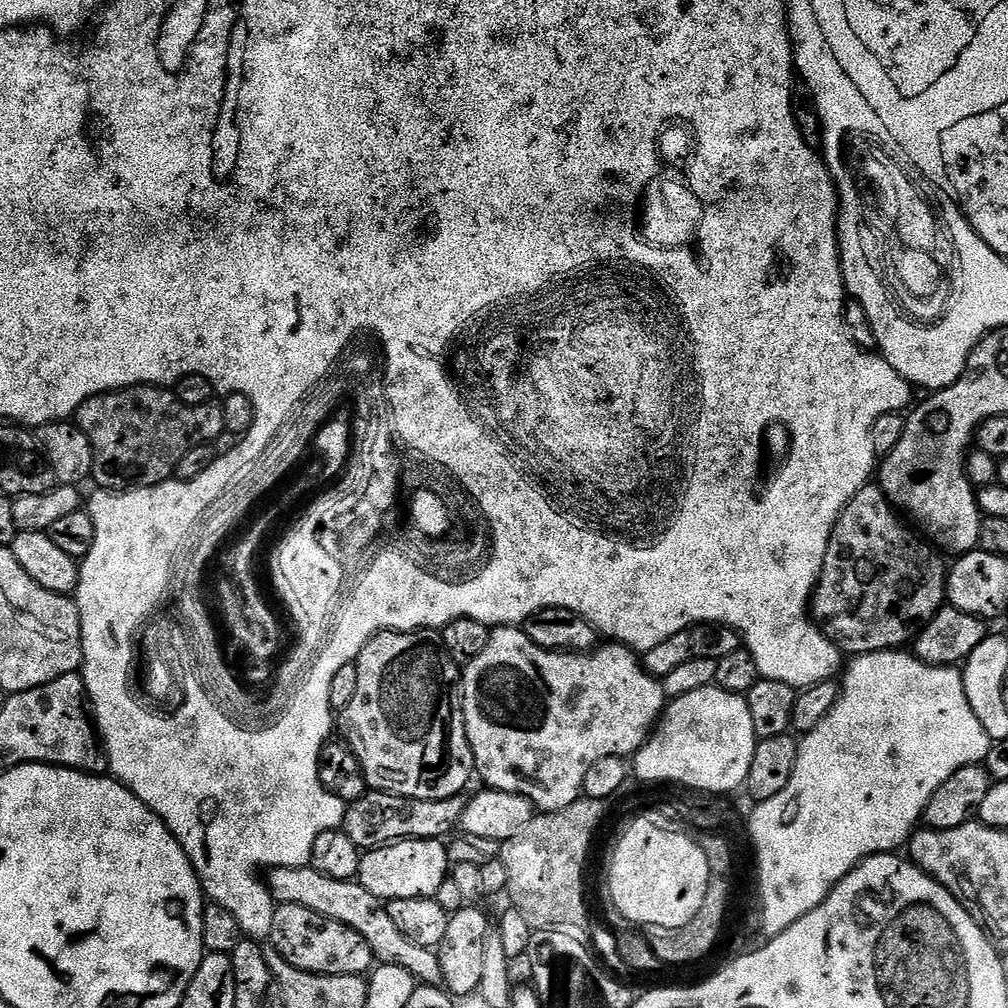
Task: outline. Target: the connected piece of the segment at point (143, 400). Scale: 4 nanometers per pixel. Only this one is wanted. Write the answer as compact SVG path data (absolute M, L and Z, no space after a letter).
M137 386L135 388L121 388L114 392L104 392L101 396L92 396L77 410L74 417L77 428L90 438L90 450L92 451L92 475L93 481L97 480L99 487L104 490L131 490L133 488L153 488L154 485L165 480L173 479L173 472L178 466L179 459L190 450L194 450L200 444L212 444L224 430L224 410L219 403L209 402L202 406L186 406L176 396L175 391L164 386Z

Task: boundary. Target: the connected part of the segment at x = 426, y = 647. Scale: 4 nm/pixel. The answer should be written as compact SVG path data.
M381 631L380 635L372 637L362 651L360 657L354 661L358 670L358 690L354 690L354 698L342 709L338 716L338 732L344 735L343 743L352 749L352 753L358 758L360 768L364 771L364 780L369 789L378 792L391 792L394 796L405 796L415 800L448 800L452 796L459 796L465 790L464 787L474 780L474 761L470 742L464 725L464 709L460 706L461 691L458 687L462 672L457 661L453 660L439 643L431 640L431 635L419 632L389 632Z

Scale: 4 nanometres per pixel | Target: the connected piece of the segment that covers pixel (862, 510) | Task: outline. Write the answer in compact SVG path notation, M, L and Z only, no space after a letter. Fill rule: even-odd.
M869 482L864 485L862 490L858 490L858 494L852 496L852 501L840 511L840 516L836 520L834 530L838 530L838 532L858 532L858 522L870 522L872 530L862 532L860 540L850 544L852 546L850 560L866 562L866 570L874 570L874 582L876 582L874 586L878 586L878 588L874 588L876 592L872 596L872 592L858 588L854 582L844 584L846 586L844 588L846 592L842 594L844 602L838 602L840 612L850 618L852 612L856 612L858 608L860 610L856 612L858 622L854 624L852 632L838 628L836 630L838 638L831 640L841 653L863 654L903 649L905 646L911 645L937 612L945 607L946 564L943 564L938 557L932 556L933 549L923 539L920 541L914 533L908 531L907 526L899 518L901 519L897 509L889 504L888 497L884 495L883 490L875 483ZM864 608L868 608L872 616L876 616L872 612L872 610L876 610L878 616L882 616L882 618L878 618L876 624L864 624L864 620L860 622L860 612Z

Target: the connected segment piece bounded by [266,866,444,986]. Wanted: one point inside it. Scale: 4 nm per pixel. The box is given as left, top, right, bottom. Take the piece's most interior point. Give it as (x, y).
(347, 901)

